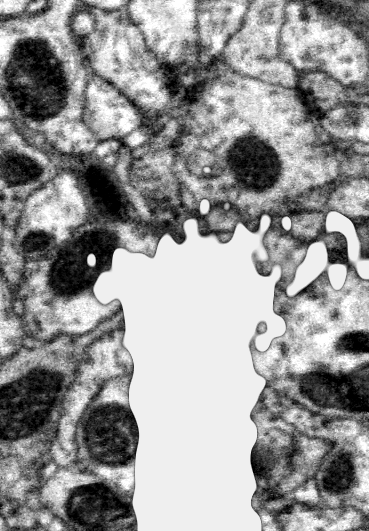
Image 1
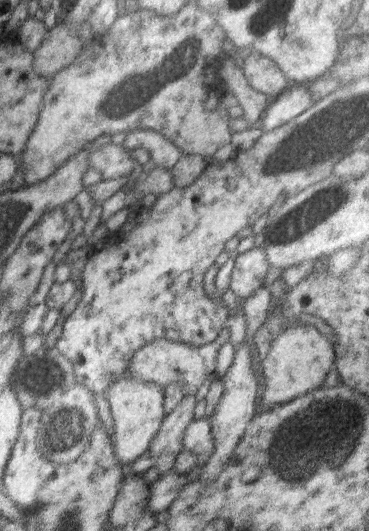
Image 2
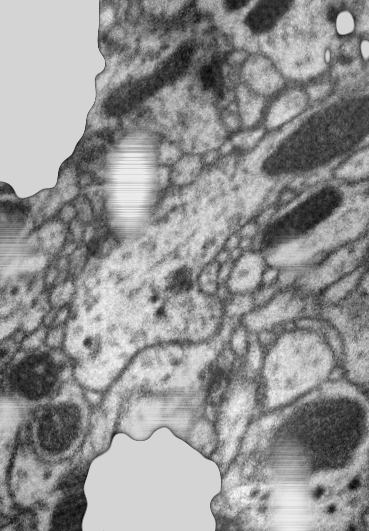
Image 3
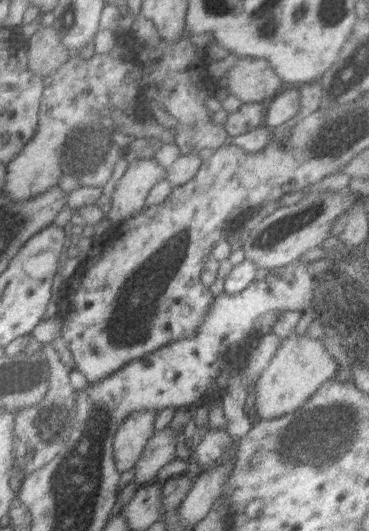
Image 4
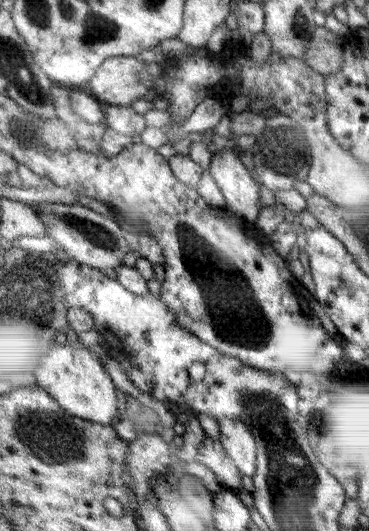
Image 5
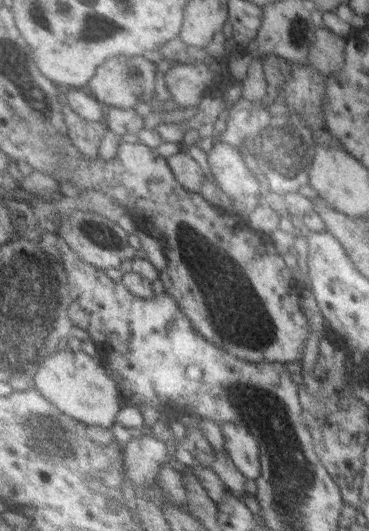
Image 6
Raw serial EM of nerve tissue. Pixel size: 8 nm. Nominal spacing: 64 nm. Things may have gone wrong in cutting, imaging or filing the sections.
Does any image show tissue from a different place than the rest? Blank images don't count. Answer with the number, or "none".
1

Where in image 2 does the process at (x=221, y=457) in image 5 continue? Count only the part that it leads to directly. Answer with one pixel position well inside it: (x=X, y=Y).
(x=168, y=439)

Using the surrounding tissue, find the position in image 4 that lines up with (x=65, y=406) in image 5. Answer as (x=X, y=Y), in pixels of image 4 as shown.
(x=303, y=406)

